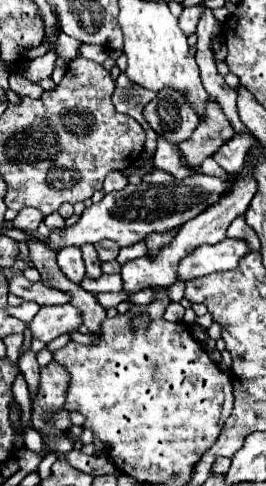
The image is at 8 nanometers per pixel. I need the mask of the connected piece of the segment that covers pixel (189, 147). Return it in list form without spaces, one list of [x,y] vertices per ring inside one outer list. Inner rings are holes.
[[[211,100],[211,104],[207,104],[207,120],[199,122],[191,138],[179,144],[179,150],[185,164],[199,168],[201,162],[215,154],[227,140],[231,140],[231,136],[235,136],[235,132],[231,132],[231,124],[227,124],[227,118],[219,112],[219,104]]]

